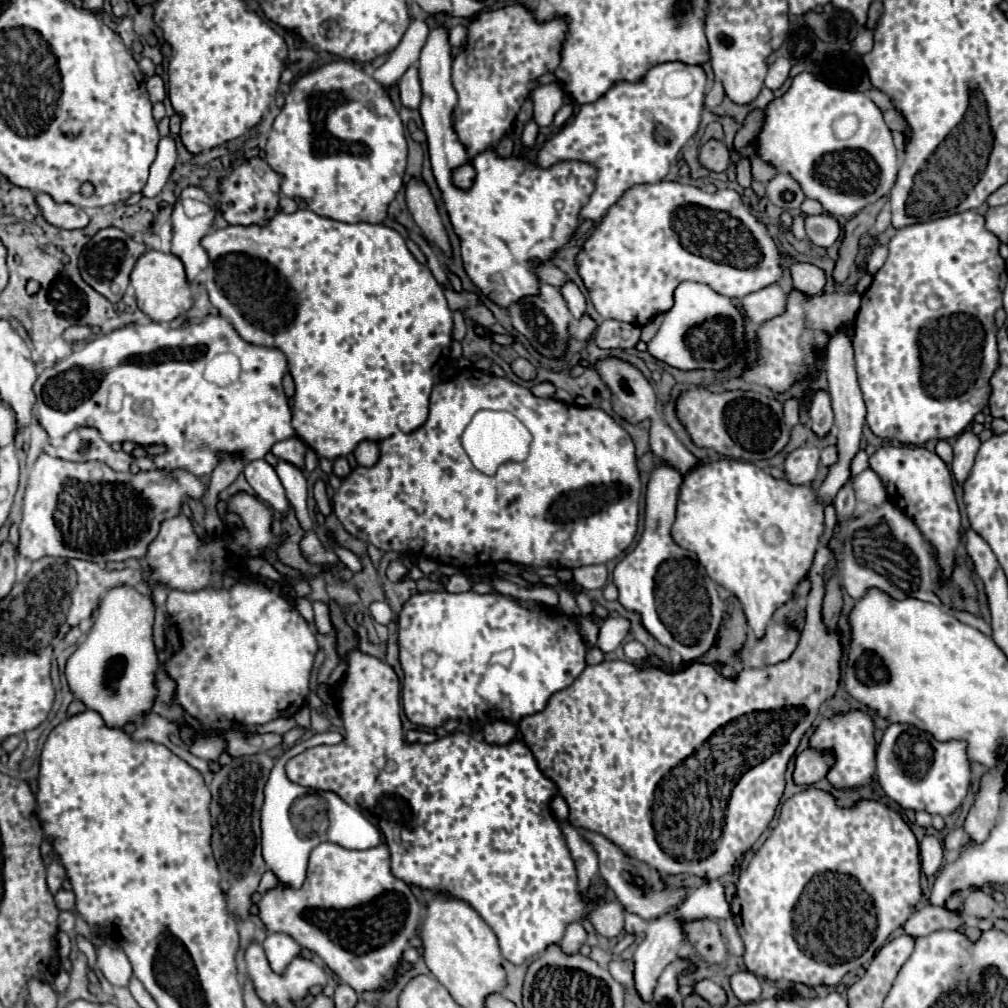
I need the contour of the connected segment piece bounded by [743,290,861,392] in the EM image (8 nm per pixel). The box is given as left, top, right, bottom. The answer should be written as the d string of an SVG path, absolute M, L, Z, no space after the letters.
M793 290L789 294L789 300L787 300L787 310L783 316L777 316L769 322L765 322L761 328L759 328L759 364L753 366L749 372L745 372L745 382L753 382L753 384L759 384L759 386L765 386L769 390L775 390L775 392L783 392L787 390L795 378L799 378L801 374L807 372L807 366L815 366L817 362L817 354L813 352L813 348L819 348L823 350L825 344L827 344L827 338L829 334L833 334L839 324L849 324L851 328L851 336L853 336L853 326L851 322L855 320L855 314L859 310L859 302L861 302L861 296L859 294L819 294L819 296L813 296L813 298L803 298L801 292Z

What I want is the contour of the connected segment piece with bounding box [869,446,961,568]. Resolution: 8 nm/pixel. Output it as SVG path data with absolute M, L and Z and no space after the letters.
M885 446L869 458L869 466L879 474L889 500L911 516L925 540L937 548L939 564L949 568L949 560L953 560L953 552L957 552L961 544L961 516L953 494L951 472L945 462L925 448Z

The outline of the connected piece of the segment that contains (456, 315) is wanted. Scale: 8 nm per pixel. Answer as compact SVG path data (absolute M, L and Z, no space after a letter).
M455 310L455 312L453 312L453 338L455 338L457 342L461 342L463 336L465 336L465 332L467 332L465 316L463 316L459 310Z

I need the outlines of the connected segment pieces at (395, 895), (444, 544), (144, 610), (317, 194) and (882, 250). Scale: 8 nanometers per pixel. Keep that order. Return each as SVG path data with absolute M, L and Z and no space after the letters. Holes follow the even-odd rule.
M321 842L319 846L313 848L313 852L309 856L309 868L307 868L307 880L305 880L305 884L299 890L295 890L291 886L281 886L279 884L277 888L267 890L261 896L261 900L259 900L257 906L259 906L259 918L263 920L263 924L265 924L265 928L269 932L285 932L285 934L293 936L299 942L299 946L303 946L303 948L319 954L319 958L329 966L329 970L335 972L345 984L349 984L357 994L363 994L367 990L387 988L391 984L391 980L397 976L397 968L403 962L403 952L407 950L411 936L417 934L417 930L421 926L421 906L419 906L417 898L413 896L411 888L403 880L399 880L399 878L395 878L391 874L391 860L389 860L389 848L387 848L387 844L379 844L377 848L369 848L369 850L347 850L347 848L343 848L343 846L335 844L335 842Z
M475 366L463 368L459 370L451 380L435 384L433 392L431 392L431 404L429 404L429 418L425 420L425 424L409 434L393 434L389 438L385 438L383 442L379 442L379 450L381 456L377 460L375 466L371 468L363 468L357 466L341 484L339 492L333 498L333 510L337 514L337 518L341 520L341 524L345 526L345 530L349 534L353 534L355 538L363 540L363 542L371 542L373 546L381 548L383 552L413 552L413 554L423 554L439 564L449 564L455 566L459 570L469 568L475 564L475 556L485 554L491 560L509 560L509 562L517 562L517 564L525 564L525 566L551 566L551 568L581 568L581 566L591 566L591 564L605 564L613 558L617 558L619 554L623 554L629 544L635 538L637 532L637 518L639 518L639 494L641 494L641 480L639 480L639 470L637 470L637 458L635 458L635 446L631 436L601 408L581 408L581 406L573 406L573 404L563 404L557 402L553 398L535 398L527 388L521 388L517 384L513 384L507 378L497 378L489 372L481 372ZM477 410L505 410L511 412L513 416L517 416L525 428L531 432L533 442L531 442L531 450L529 456L523 462L505 462L499 466L497 474L489 478L481 474L479 470L475 470L475 466L471 464L469 456L465 454L463 446L461 446L461 434L465 430L465 426L471 422L473 414Z
M115 586L103 596L91 632L67 660L65 676L75 698L89 710L99 712L105 724L113 728L135 722L151 710L153 680L159 668L151 636L153 620L155 604L151 596L137 592L133 586Z
M341 60L341 62L331 62L331 64L325 64L325 66L317 68L315 72L309 72L309 74L301 76L293 84L291 92L285 98L283 110L279 112L279 116L273 122L273 128L271 128L267 144L265 144L265 154L267 154L265 156L267 164L277 174L283 176L281 194L285 194L289 198L301 198L307 204L309 210L313 210L319 216L327 216L331 220L339 220L339 222L373 222L373 224L377 224L377 222L383 222L387 218L387 208L395 200L397 192L403 186L403 174L405 174L405 164L407 164L407 142L405 142L405 134L403 134L403 124L401 124L401 118L399 118L399 112L393 106L387 90L377 80L369 78L353 62L343 62Z
M887 246L875 248L875 250L871 252L871 256L869 256L869 262L867 262L867 274L873 276L873 274L883 266L885 258L887 258Z

